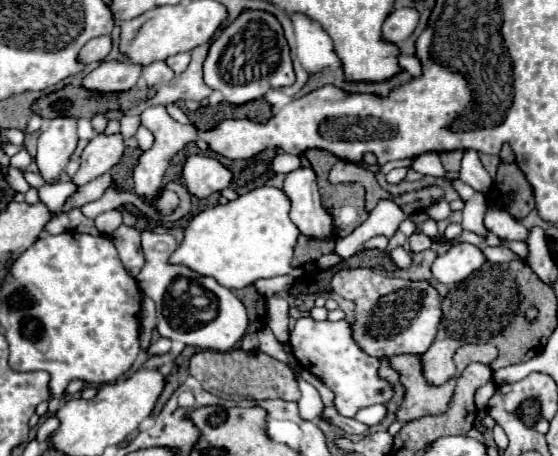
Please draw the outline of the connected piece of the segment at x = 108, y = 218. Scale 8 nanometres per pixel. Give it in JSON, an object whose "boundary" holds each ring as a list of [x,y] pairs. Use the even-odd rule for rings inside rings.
{"boundary":[[[106,211],[106,213],[96,217],[96,227],[104,235],[110,235],[120,223],[122,223],[122,217],[120,217],[118,211]]]}

